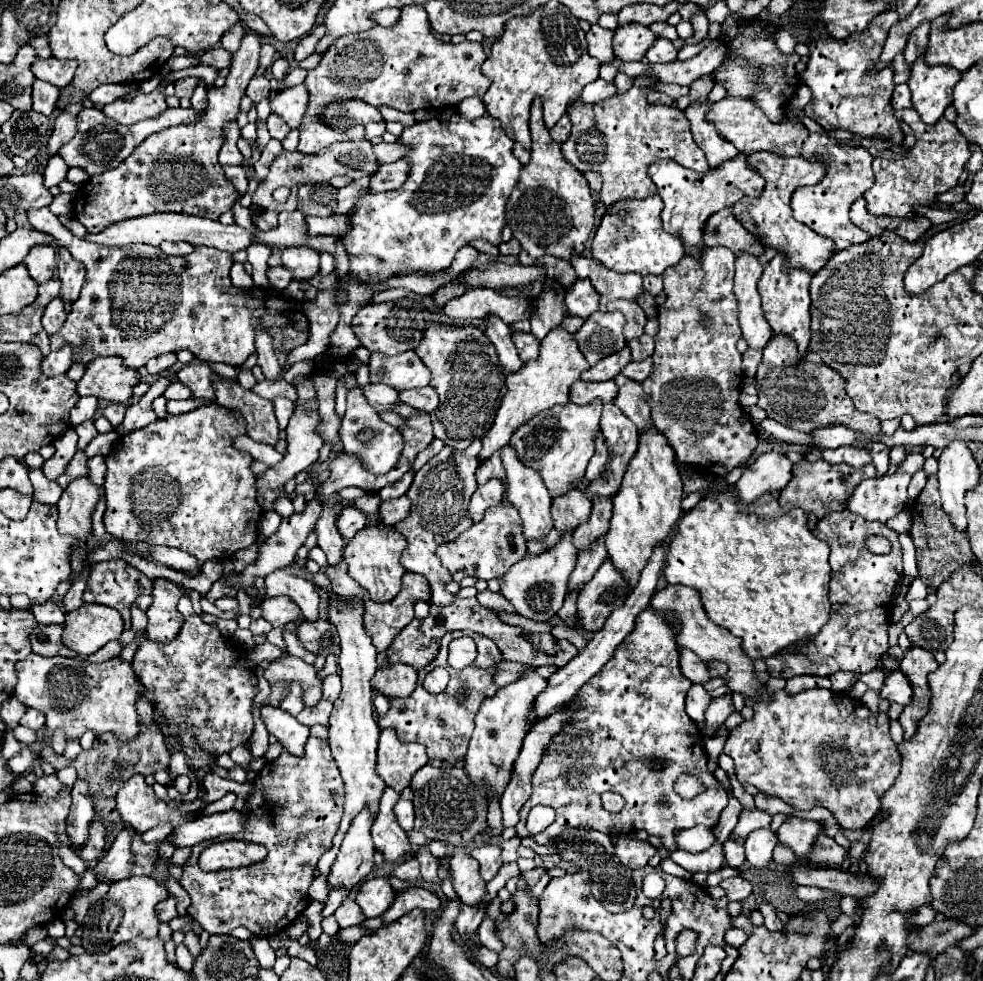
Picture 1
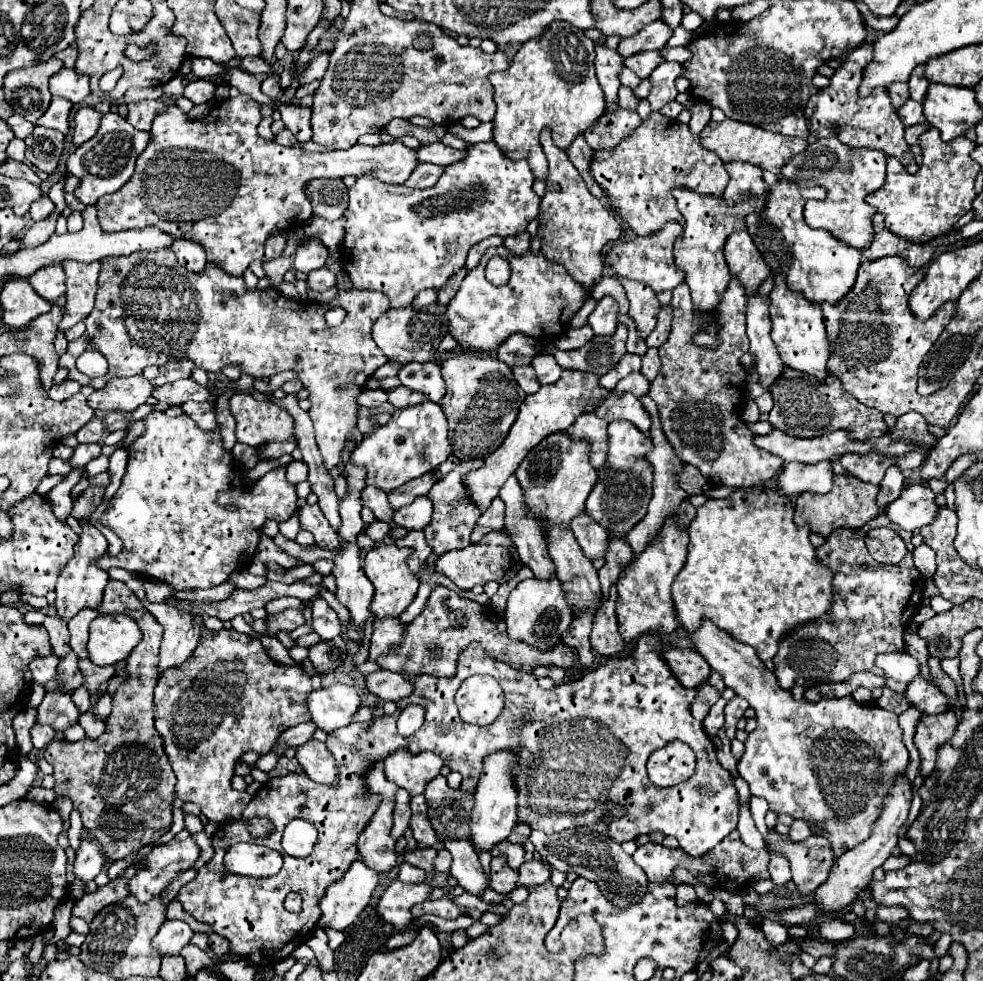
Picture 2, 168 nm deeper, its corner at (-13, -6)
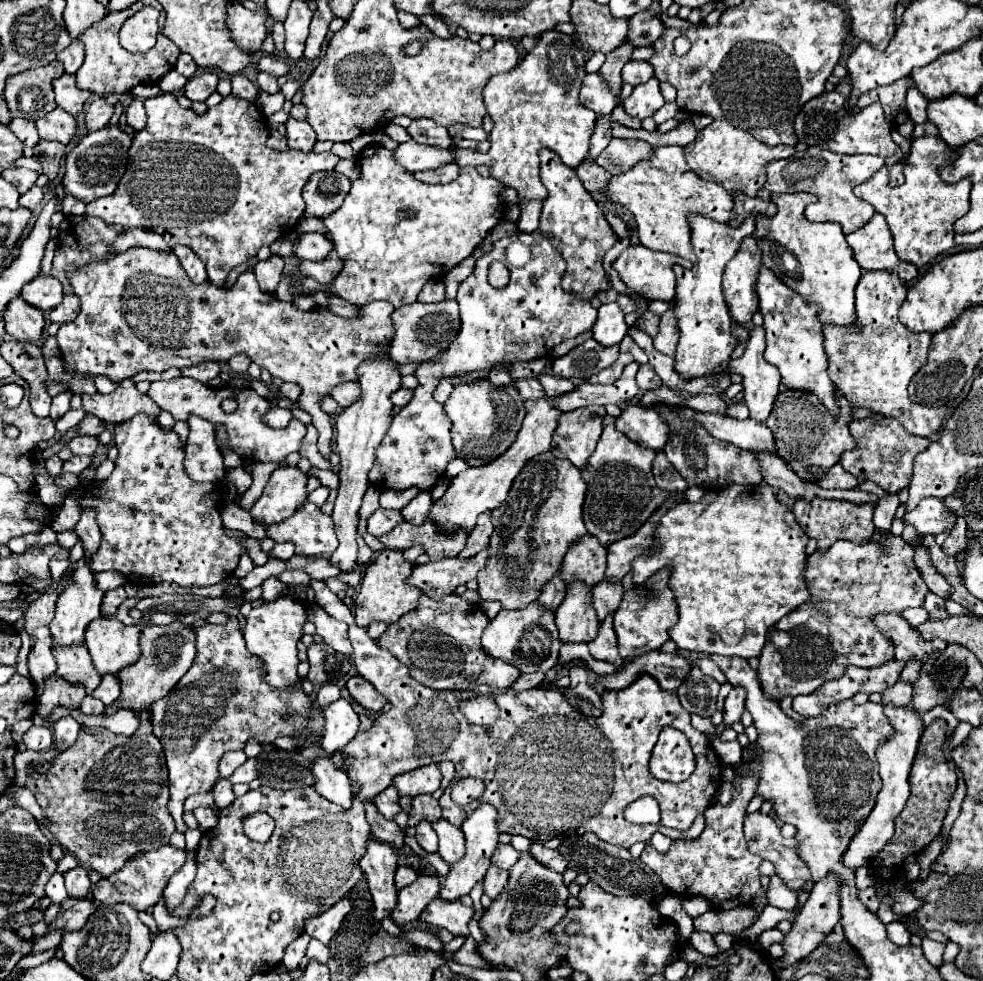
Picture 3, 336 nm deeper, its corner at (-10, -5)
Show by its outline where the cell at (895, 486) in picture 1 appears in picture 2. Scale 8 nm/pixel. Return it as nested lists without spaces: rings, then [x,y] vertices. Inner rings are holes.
[[[915,482],[903,488],[901,496],[887,506],[885,514],[893,524],[899,524],[899,528],[913,532],[931,524],[937,516],[937,510],[933,490],[921,482]]]

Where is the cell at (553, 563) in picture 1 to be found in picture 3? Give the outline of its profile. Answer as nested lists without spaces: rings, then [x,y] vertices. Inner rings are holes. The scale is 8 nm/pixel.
[[[538,601],[528,603],[524,609],[500,609],[482,635],[482,647],[492,657],[514,663],[522,673],[548,671],[558,661],[560,637],[554,625],[554,611],[542,607]]]

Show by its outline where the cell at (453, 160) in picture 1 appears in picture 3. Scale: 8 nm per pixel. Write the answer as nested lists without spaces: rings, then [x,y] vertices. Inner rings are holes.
[[[372,145],[360,153],[360,171],[360,177],[352,181],[352,189],[342,207],[328,215],[328,219],[324,217],[324,225],[328,225],[330,231],[330,241],[344,261],[332,289],[326,289],[326,293],[340,295],[352,305],[366,305],[376,299],[384,299],[400,309],[414,303],[426,281],[446,275],[452,267],[470,257],[504,217],[506,205],[502,201],[502,191],[506,185],[494,177],[478,175],[474,167],[460,167],[458,179],[446,185],[428,185],[416,181],[412,173],[396,165],[392,151]]]

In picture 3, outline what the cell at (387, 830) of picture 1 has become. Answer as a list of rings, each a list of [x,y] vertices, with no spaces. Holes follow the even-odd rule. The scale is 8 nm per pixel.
[[[388,787],[386,791],[382,791],[376,799],[374,799],[374,805],[378,807],[378,811],[388,819],[392,821],[402,809],[400,809],[400,795],[398,795],[398,789],[396,787]]]

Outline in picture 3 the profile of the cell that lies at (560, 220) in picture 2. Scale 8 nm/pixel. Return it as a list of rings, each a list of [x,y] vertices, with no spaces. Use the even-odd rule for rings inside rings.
[[[550,149],[540,151],[540,179],[548,189],[548,197],[542,205],[538,229],[544,237],[548,237],[548,241],[552,241],[552,245],[562,253],[562,259],[566,261],[562,287],[572,291],[576,297],[590,301],[596,291],[608,289],[608,277],[602,267],[602,259],[606,251],[618,241],[618,237],[600,211],[598,203],[578,181],[574,169],[566,167]]]

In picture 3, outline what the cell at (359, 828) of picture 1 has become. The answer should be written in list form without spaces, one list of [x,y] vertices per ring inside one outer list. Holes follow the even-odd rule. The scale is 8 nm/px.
[[[344,895],[344,899],[336,901],[330,909],[326,909],[324,913],[308,919],[304,931],[310,937],[320,939],[322,943],[330,943],[330,939],[336,935],[338,927],[342,925],[342,921],[344,921],[344,917],[348,915],[350,909],[352,909],[352,897]]]

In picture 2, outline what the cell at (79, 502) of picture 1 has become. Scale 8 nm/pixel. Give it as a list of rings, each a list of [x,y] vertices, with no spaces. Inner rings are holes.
[[[89,522],[81,524],[83,534],[79,538],[79,542],[75,544],[75,556],[71,558],[71,562],[67,562],[67,566],[61,570],[59,580],[57,580],[57,600],[55,600],[55,610],[57,616],[61,616],[63,620],[71,620],[77,612],[81,612],[83,608],[91,608],[97,610],[101,600],[103,600],[103,590],[107,586],[109,574],[101,568],[97,568],[97,560],[103,552],[107,552],[107,540],[105,536]]]

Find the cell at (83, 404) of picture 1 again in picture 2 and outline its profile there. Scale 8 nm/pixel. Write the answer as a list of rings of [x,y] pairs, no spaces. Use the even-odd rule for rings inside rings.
[[[91,418],[79,432],[77,432],[77,440],[79,444],[93,444],[93,442],[101,442],[105,434],[105,426],[99,418]]]

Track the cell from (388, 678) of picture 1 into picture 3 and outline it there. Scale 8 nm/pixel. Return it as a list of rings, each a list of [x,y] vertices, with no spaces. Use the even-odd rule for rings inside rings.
[[[360,675],[350,677],[348,683],[346,683],[346,687],[348,687],[350,695],[352,695],[362,707],[366,707],[366,709],[380,711],[380,709],[384,707],[384,703],[386,703],[386,697],[384,697],[382,693],[378,693],[376,687],[374,687],[370,681],[366,681],[364,677],[360,677]]]

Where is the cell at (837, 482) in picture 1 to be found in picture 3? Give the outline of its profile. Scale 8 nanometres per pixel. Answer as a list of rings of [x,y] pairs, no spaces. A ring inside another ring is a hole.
[[[814,497],[812,501],[798,499],[794,503],[796,523],[804,529],[804,533],[808,537],[814,537],[818,541],[820,551],[828,549],[838,539],[848,539],[848,541],[854,541],[854,543],[870,541],[870,537],[874,533],[872,511],[874,511],[872,503],[856,505],[856,503],[850,503],[850,501],[834,501],[834,499],[820,499],[820,497]]]

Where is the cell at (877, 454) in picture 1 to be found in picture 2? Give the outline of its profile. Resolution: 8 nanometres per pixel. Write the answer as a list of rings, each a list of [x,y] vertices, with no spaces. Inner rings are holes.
[[[891,466],[891,470],[887,470],[883,482],[881,482],[881,488],[879,488],[879,494],[877,494],[877,506],[881,512],[885,512],[885,508],[895,500],[899,498],[903,490],[903,474],[897,466]]]

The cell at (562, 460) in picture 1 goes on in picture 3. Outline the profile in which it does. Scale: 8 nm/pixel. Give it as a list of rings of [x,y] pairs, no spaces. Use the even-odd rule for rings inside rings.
[[[540,453],[540,457],[528,461],[524,469],[518,473],[512,489],[498,509],[492,511],[494,533],[488,545],[488,565],[478,573],[478,593],[482,601],[500,601],[506,609],[526,607],[530,601],[538,599],[540,587],[552,579],[552,575],[560,569],[560,563],[568,551],[568,547],[586,535],[586,527],[582,521],[582,505],[586,497],[586,485],[582,479],[582,471],[570,461],[552,457],[552,453]]]

